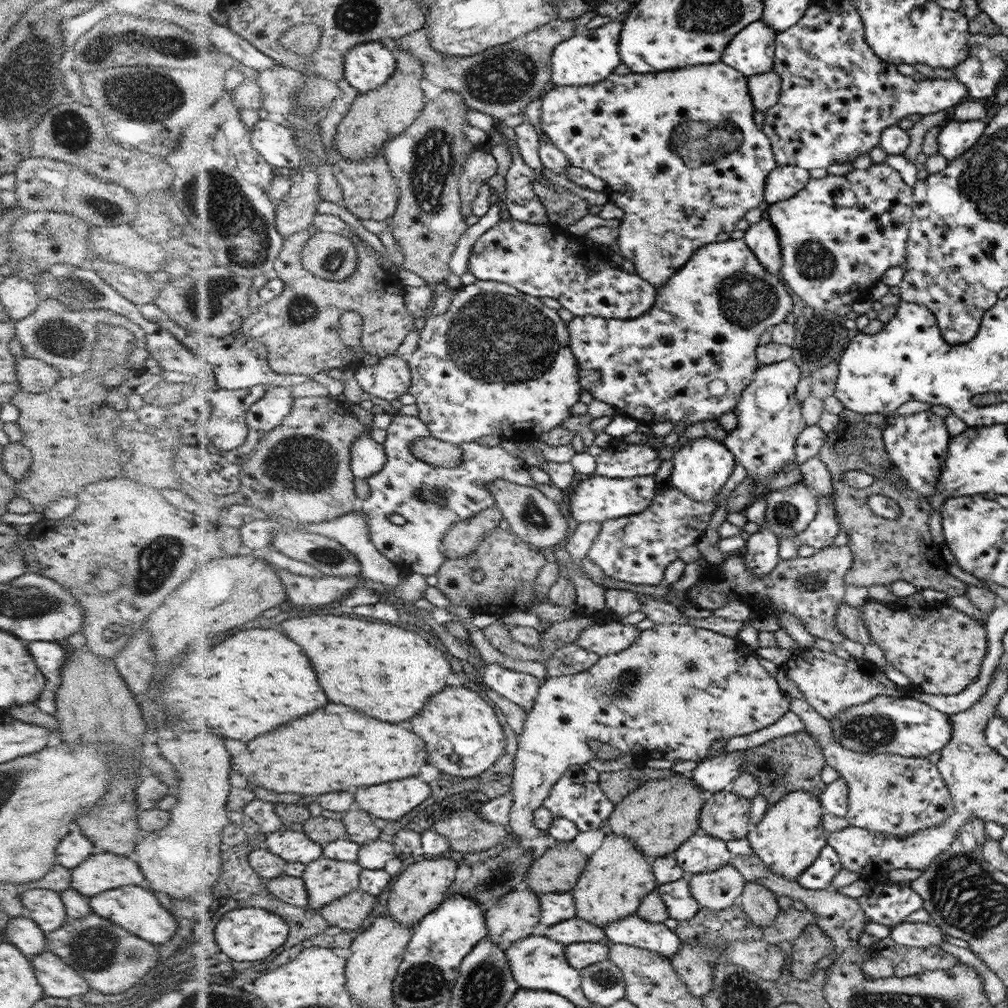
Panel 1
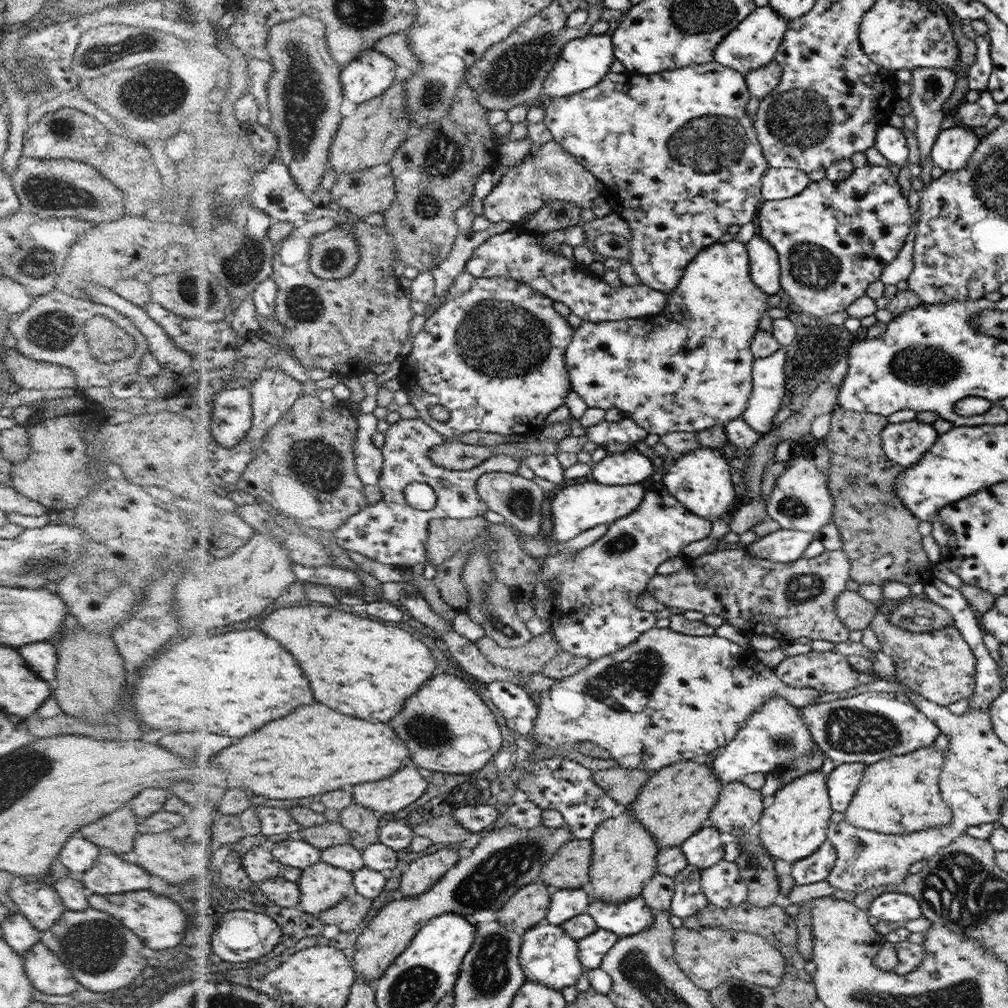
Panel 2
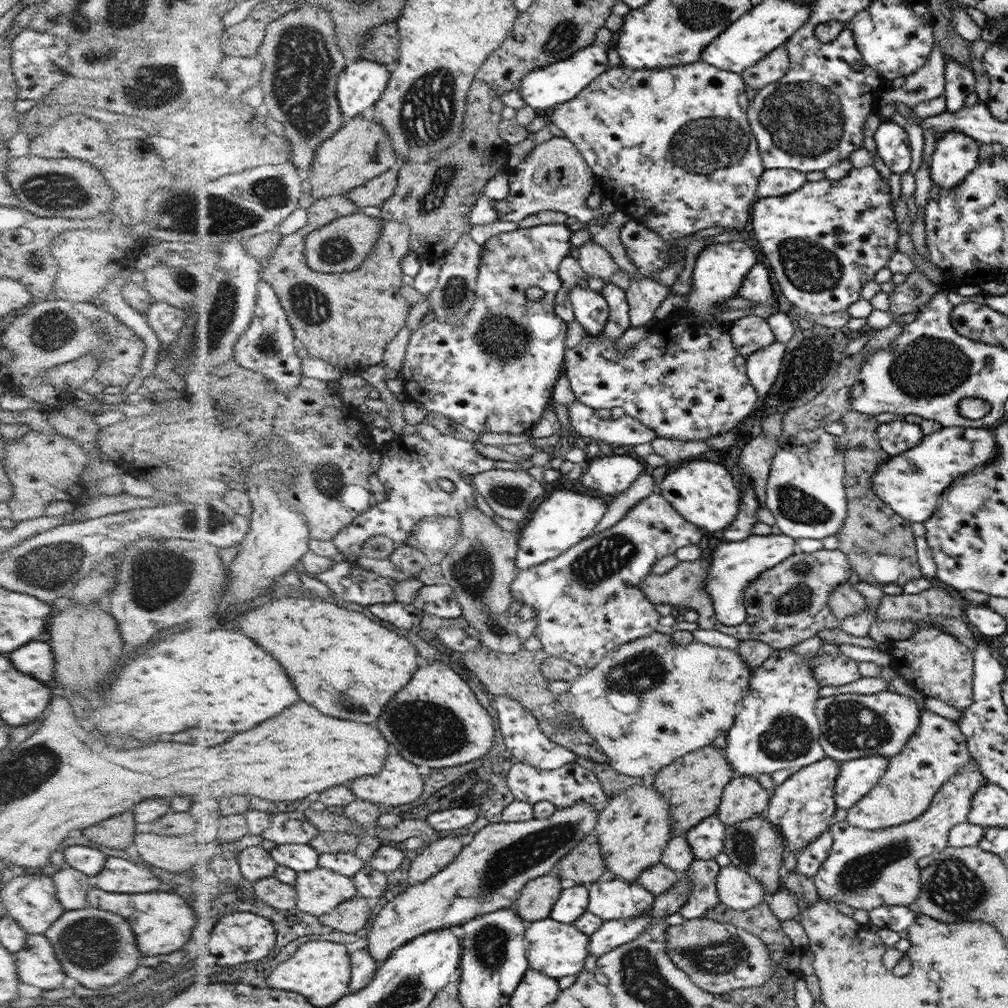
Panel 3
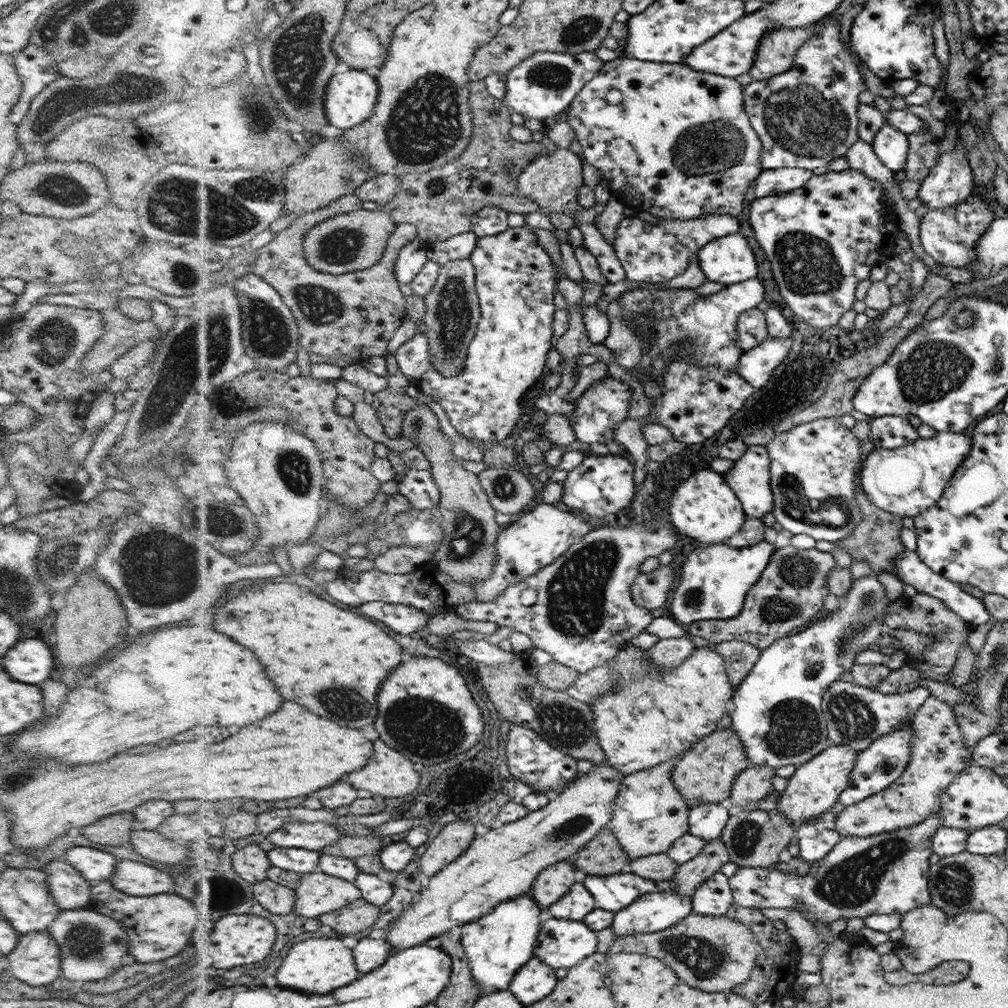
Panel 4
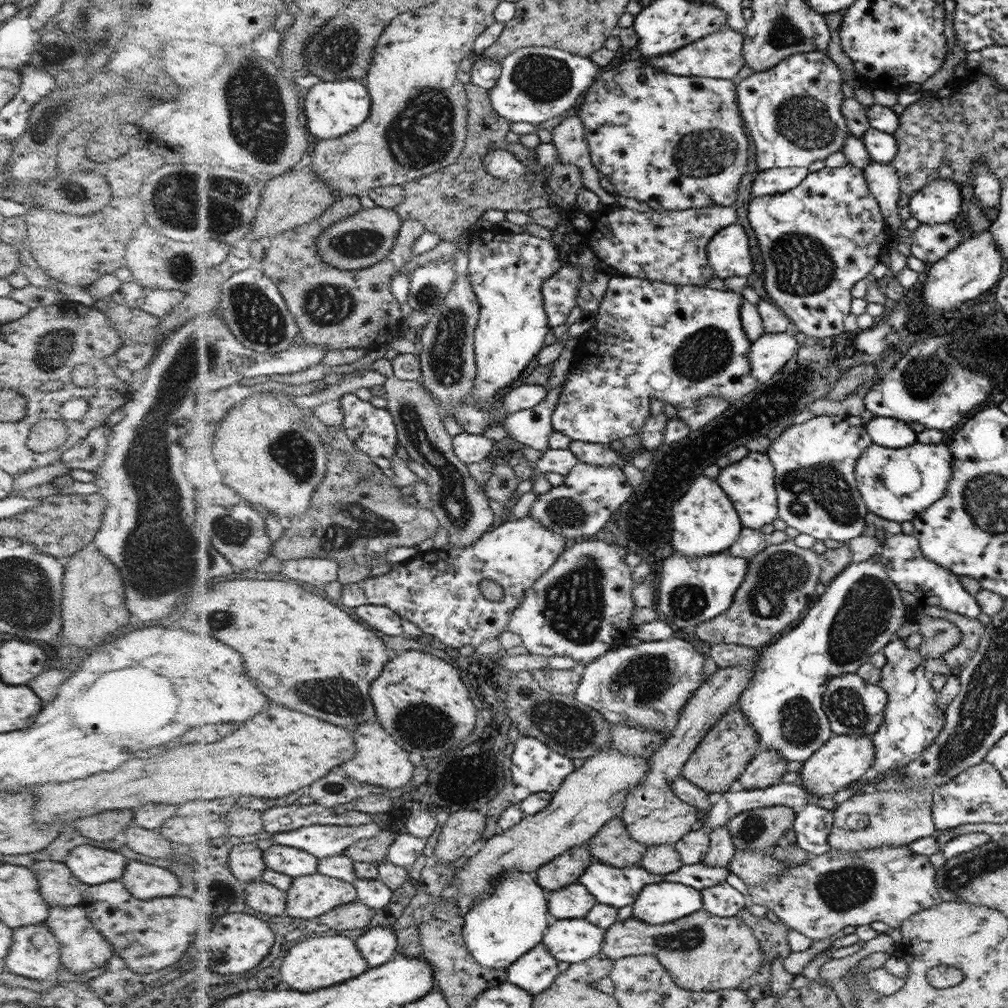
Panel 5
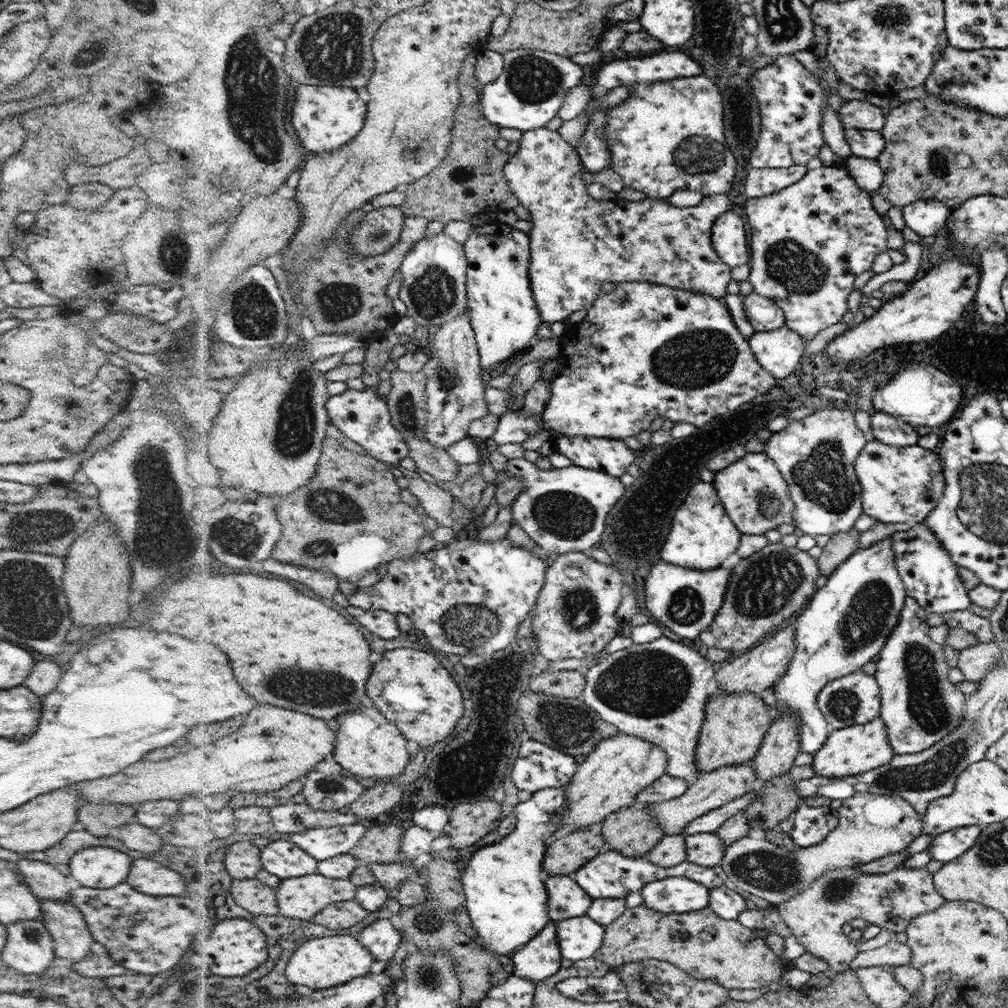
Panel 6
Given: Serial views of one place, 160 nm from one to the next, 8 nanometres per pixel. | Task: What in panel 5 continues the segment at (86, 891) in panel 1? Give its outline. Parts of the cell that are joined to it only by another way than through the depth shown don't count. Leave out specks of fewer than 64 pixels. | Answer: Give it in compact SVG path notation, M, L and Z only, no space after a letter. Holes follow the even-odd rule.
M133 859L127 861L127 864L122 880L132 896L146 900L146 898L156 898L156 896L178 894L180 882L170 870Z

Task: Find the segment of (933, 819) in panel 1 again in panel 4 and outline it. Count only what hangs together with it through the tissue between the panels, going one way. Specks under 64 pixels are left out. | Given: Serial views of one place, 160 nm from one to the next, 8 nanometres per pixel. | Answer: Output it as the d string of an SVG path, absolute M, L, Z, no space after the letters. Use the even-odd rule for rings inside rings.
M936 696L928 697L913 716L912 750L906 771L882 793L858 804L845 806L835 817L836 832L845 836L872 836L896 829L908 828L939 812L940 798L956 778L973 764L973 752L966 747L965 732L952 713L953 707Z

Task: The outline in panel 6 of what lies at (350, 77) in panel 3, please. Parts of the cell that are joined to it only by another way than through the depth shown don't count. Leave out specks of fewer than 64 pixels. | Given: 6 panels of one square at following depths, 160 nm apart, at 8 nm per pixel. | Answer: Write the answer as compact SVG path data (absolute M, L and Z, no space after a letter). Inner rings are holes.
M301 84L295 102L291 107L292 121L302 146L311 154L326 154L349 145L365 128L369 118L369 100L366 92L350 86Z

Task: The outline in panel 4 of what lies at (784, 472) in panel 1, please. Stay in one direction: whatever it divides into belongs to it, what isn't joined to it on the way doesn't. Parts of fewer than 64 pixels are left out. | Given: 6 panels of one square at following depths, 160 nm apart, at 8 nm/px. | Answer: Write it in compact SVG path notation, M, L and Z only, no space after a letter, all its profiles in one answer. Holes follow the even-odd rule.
M774 338L761 342L758 346L742 353L738 375L752 387L764 387L773 378L774 370L788 356L792 339Z

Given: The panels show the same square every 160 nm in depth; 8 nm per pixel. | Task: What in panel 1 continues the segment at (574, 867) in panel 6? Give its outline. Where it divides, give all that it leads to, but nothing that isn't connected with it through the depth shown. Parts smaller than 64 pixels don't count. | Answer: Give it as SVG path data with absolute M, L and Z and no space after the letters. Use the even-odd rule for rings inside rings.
M530 888L510 891L500 897L484 915L491 941L508 946L540 931L540 895Z

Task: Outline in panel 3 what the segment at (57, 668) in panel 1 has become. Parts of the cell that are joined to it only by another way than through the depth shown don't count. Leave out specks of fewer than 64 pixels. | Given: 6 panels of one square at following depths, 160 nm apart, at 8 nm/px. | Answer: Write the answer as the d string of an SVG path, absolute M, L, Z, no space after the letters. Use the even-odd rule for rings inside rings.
M47 640L30 642L26 646L20 646L13 650L10 660L14 662L14 668L20 672L38 679L40 682L54 683L55 658L53 650L46 644Z

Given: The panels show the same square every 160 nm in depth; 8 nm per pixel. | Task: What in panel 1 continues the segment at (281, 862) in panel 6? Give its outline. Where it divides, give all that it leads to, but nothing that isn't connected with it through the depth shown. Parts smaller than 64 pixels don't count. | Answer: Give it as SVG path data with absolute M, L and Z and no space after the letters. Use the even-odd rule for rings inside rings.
M290 824L278 832L271 833L268 844L266 848L288 863L302 862L310 865L325 856L325 845L310 838L304 830L291 830Z

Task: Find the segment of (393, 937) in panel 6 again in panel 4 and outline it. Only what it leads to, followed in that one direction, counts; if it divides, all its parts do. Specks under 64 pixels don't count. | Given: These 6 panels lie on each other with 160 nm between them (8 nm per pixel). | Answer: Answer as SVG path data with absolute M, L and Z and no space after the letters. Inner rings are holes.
M366 937L354 948L362 976L384 966L392 954L392 943L386 939Z

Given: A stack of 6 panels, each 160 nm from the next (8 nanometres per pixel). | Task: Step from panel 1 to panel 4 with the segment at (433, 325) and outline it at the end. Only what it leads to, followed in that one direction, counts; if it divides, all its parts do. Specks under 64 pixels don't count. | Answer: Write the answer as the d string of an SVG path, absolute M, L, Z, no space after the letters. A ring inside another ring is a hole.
M508 227L501 234L480 237L476 242L470 261L475 269L475 289L481 307L481 319L469 344L464 369L456 377L447 380L446 375L442 375L442 371L434 367L430 337L426 332L416 334L395 353L400 372L410 377L426 395L437 401L444 408L450 424L469 439L497 442L505 439L516 428L518 418L524 410L524 396L542 378L548 351L554 348L554 268L550 256L538 244L538 238L528 232L533 228L528 227Z

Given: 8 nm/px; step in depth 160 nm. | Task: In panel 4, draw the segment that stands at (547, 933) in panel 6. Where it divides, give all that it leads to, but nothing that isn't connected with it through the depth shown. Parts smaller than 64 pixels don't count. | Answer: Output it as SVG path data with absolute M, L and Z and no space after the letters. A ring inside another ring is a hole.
M534 956L514 976L509 989L525 1007L534 1005L534 1002L540 1002L543 998L548 997L556 988L558 979L554 972L553 966L548 966Z

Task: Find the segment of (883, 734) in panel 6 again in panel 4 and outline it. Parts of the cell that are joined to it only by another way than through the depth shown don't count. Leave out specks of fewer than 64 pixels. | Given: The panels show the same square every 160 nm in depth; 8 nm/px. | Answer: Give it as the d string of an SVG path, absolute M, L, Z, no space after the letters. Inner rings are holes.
M831 745L823 753L815 756L794 771L788 780L786 789L779 794L776 810L780 811L792 822L813 821L822 813L828 812L837 804L841 794L851 783L854 766L857 765L859 752L850 746Z

